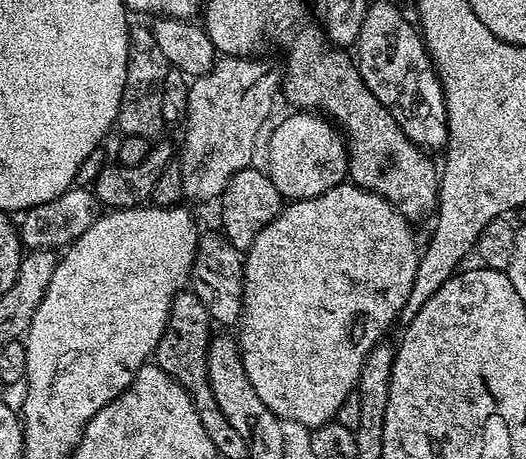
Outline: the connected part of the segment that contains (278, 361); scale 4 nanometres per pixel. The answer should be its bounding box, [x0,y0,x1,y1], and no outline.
[238,183,421,431]

